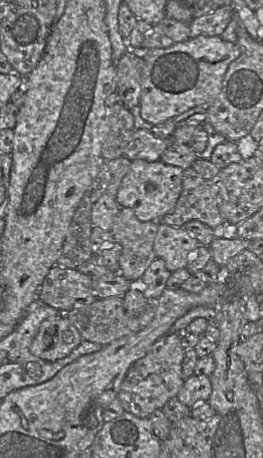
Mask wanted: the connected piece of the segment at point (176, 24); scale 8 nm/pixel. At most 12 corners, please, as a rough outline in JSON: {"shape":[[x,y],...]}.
{"shape":[[165,17],[144,38],[143,50],[189,38],[189,24]]}

